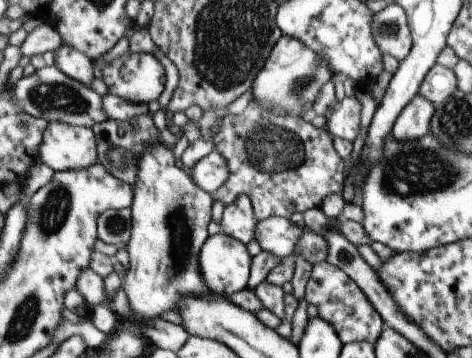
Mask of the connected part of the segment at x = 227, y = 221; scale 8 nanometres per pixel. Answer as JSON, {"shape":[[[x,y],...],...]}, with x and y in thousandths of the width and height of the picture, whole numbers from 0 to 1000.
{"shape":[[[511,545],[472,578],[464,626],[468,651],[521,684],[536,668],[536,645],[544,623],[530,559],[519,545]]]}

